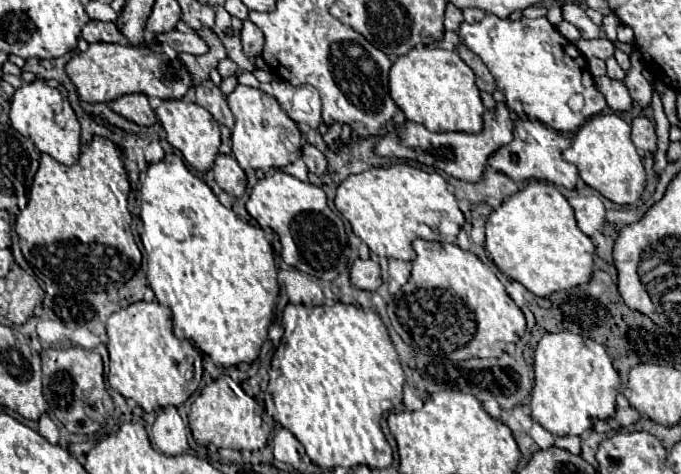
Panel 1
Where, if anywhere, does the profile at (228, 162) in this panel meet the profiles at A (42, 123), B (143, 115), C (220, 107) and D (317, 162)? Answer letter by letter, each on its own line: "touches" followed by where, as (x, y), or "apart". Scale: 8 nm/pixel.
A: apart
B: apart
C: apart
D: apart

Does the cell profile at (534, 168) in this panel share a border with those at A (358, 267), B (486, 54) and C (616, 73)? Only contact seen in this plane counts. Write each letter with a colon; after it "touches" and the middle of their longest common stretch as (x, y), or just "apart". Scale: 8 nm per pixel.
A: apart
B: touches (543, 123)
C: apart

